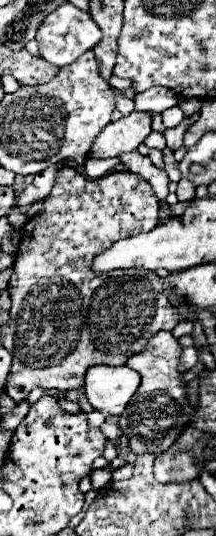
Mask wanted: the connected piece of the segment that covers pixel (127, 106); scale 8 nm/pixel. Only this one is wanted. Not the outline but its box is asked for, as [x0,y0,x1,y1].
[114,90,134,116]

